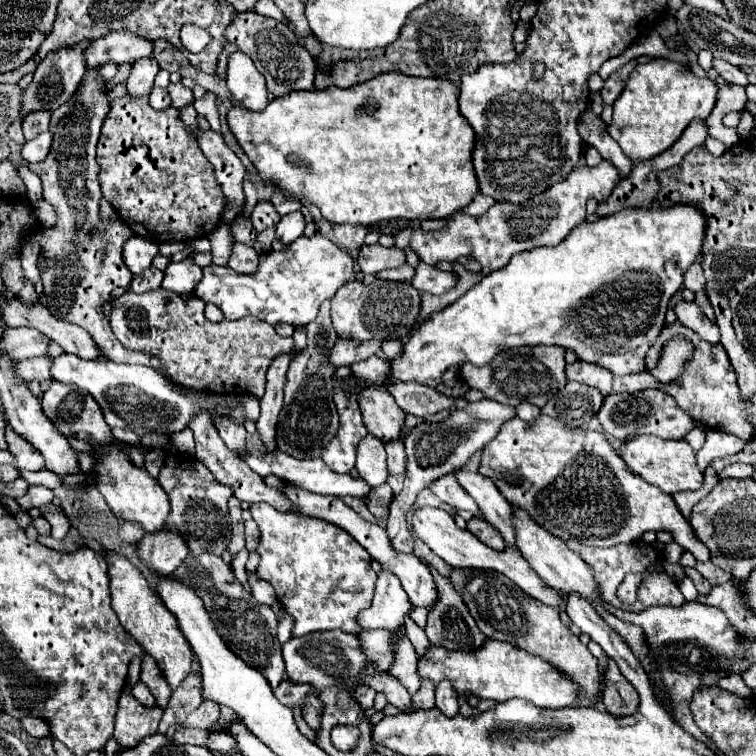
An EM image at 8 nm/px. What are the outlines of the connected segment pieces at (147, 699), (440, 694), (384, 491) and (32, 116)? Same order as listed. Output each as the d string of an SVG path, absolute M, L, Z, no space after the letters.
M138 682L134 688L132 688L132 694L134 694L134 698L142 704L142 706L154 706L154 696L150 694L150 690L146 688L146 684L142 684L142 682Z
M442 680L442 684L436 686L436 708L446 716L458 714L458 692L454 692L450 680Z
M388 484L372 488L372 492L368 494L368 506L374 512L374 516L378 516L378 518L388 514L390 502L392 502L392 488Z
M34 110L34 112L28 112L24 116L24 120L22 120L24 138L30 140L30 138L38 136L40 132L44 132L50 126L50 116L52 116L50 110Z

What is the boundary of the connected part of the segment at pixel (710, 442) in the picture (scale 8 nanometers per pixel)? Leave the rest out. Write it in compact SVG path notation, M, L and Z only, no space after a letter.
M710 430L706 434L706 444L696 452L696 464L704 472L714 458L738 454L740 450L744 450L744 446L746 446L746 440L742 440L738 436Z

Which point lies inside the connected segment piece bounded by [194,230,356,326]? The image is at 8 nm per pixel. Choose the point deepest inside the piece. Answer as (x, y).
(290, 285)

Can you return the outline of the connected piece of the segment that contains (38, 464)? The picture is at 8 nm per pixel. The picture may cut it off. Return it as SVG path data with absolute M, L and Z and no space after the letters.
M10 426L6 428L6 442L8 450L16 458L16 468L28 468L28 470L42 470L44 460L38 450L34 450L32 444L26 444L24 438L20 438Z

